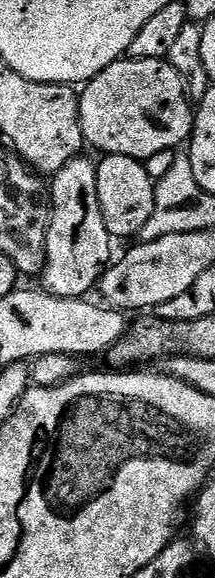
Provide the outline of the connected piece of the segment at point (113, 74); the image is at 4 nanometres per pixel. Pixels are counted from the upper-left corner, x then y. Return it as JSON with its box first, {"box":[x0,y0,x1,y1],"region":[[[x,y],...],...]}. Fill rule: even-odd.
{"box":[77,56,194,160],"region":[[[126,56],[96,74],[90,82],[84,83],[80,87],[77,103],[86,143],[101,150],[102,155],[131,156],[144,160],[155,156],[155,152],[176,151],[184,147],[193,133],[194,107],[185,92],[185,81],[168,60]]]}

